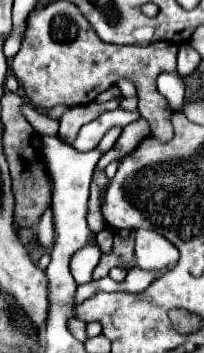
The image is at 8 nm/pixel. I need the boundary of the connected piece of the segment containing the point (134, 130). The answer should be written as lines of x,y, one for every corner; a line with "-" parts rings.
141,117
133,123
129,123
127,127
123,127
119,139
115,141
113,149
107,151
105,155
99,159
99,163
96,165
96,169
103,171
109,163
117,161
119,157
123,157
125,153
131,153
133,147
137,147
137,141
141,141
141,137
147,137
149,135
149,123

